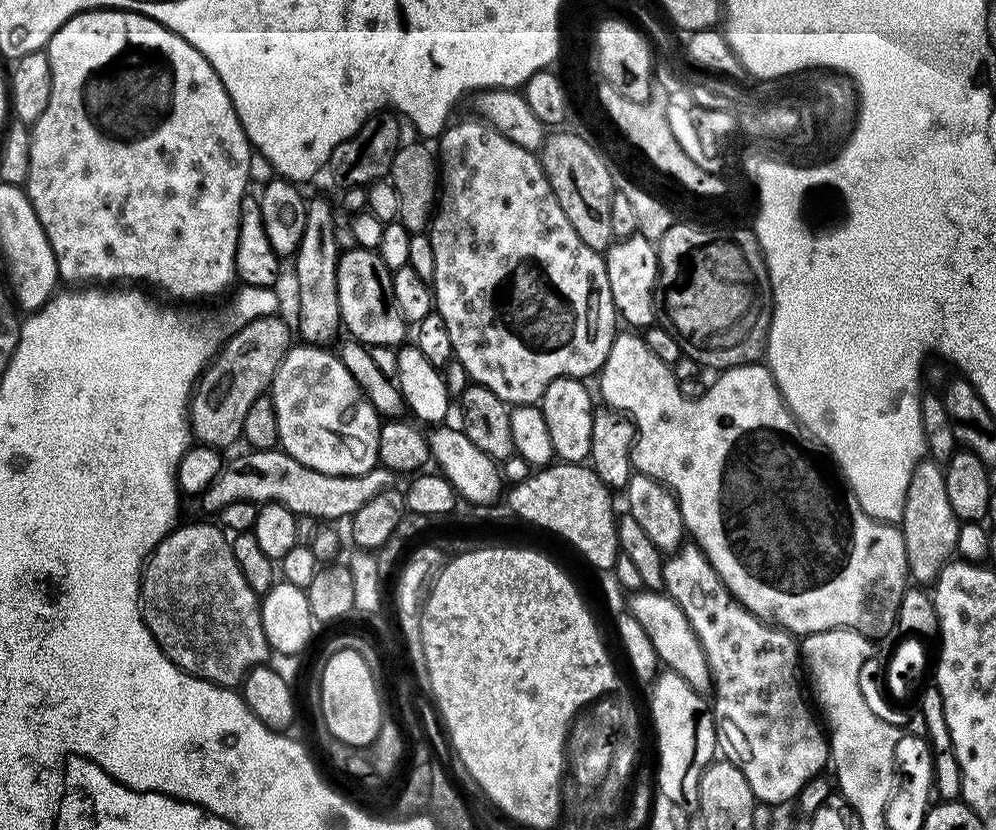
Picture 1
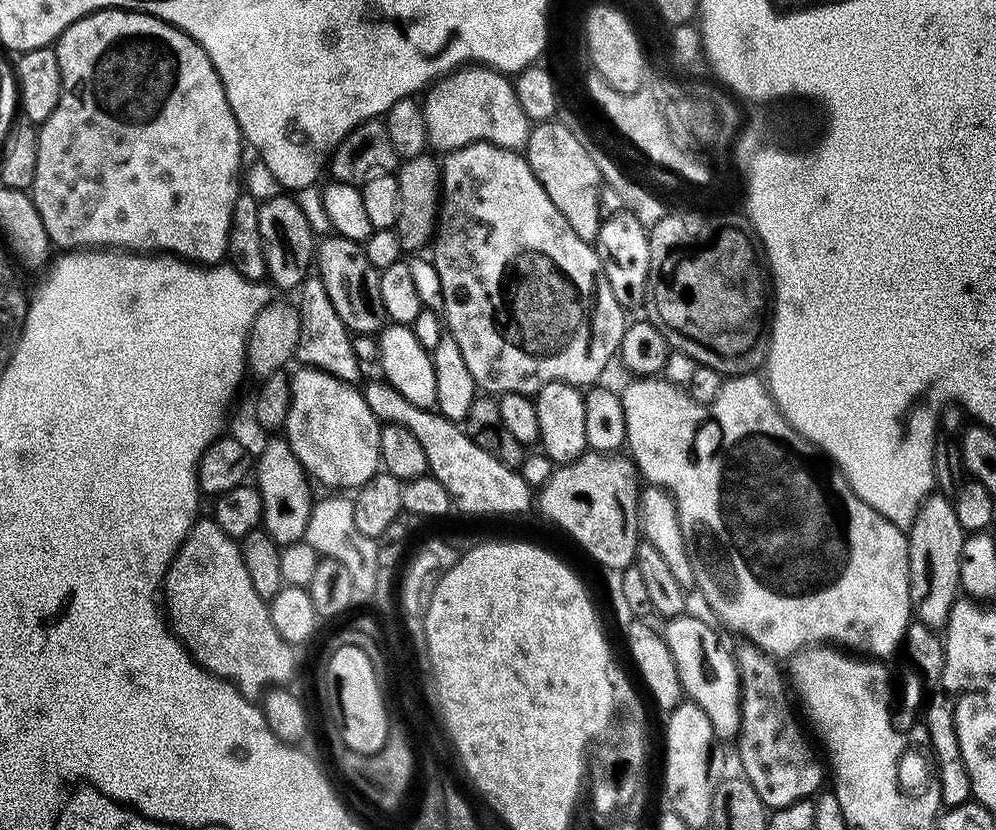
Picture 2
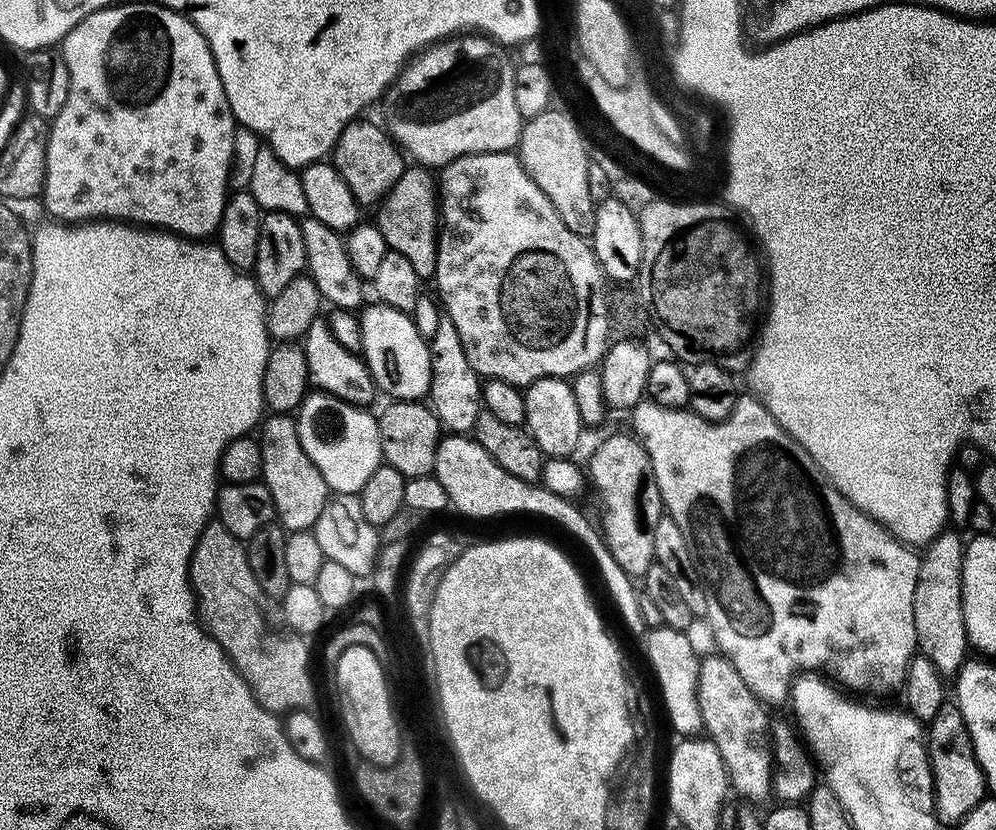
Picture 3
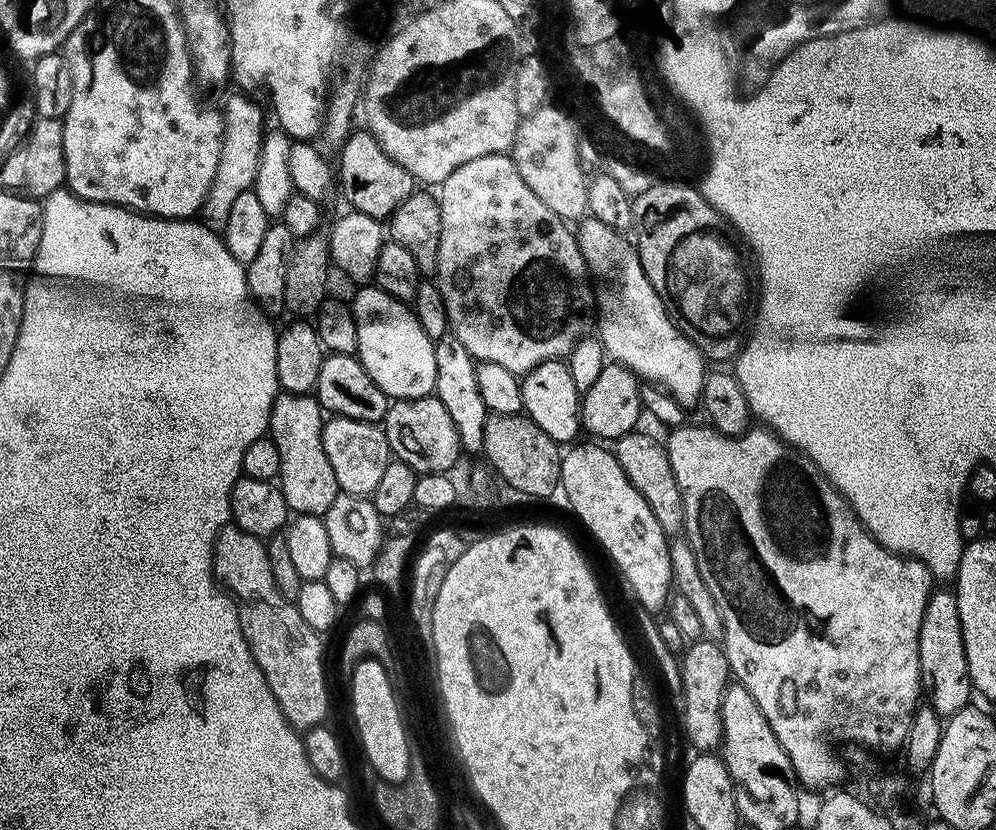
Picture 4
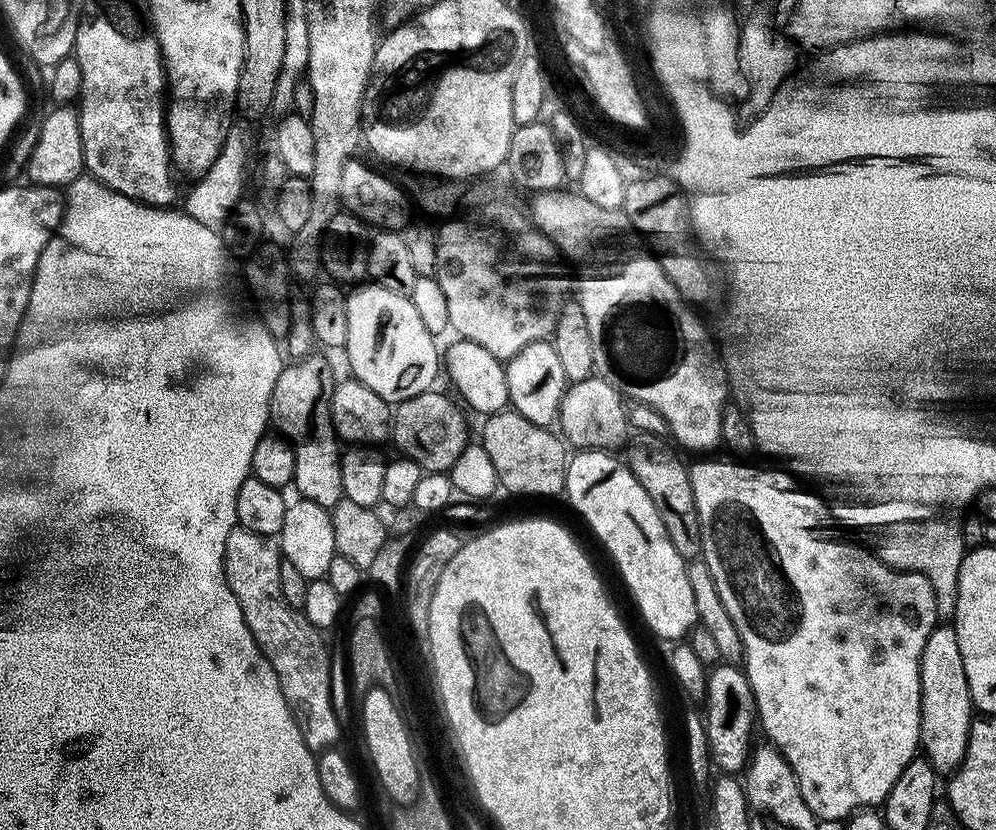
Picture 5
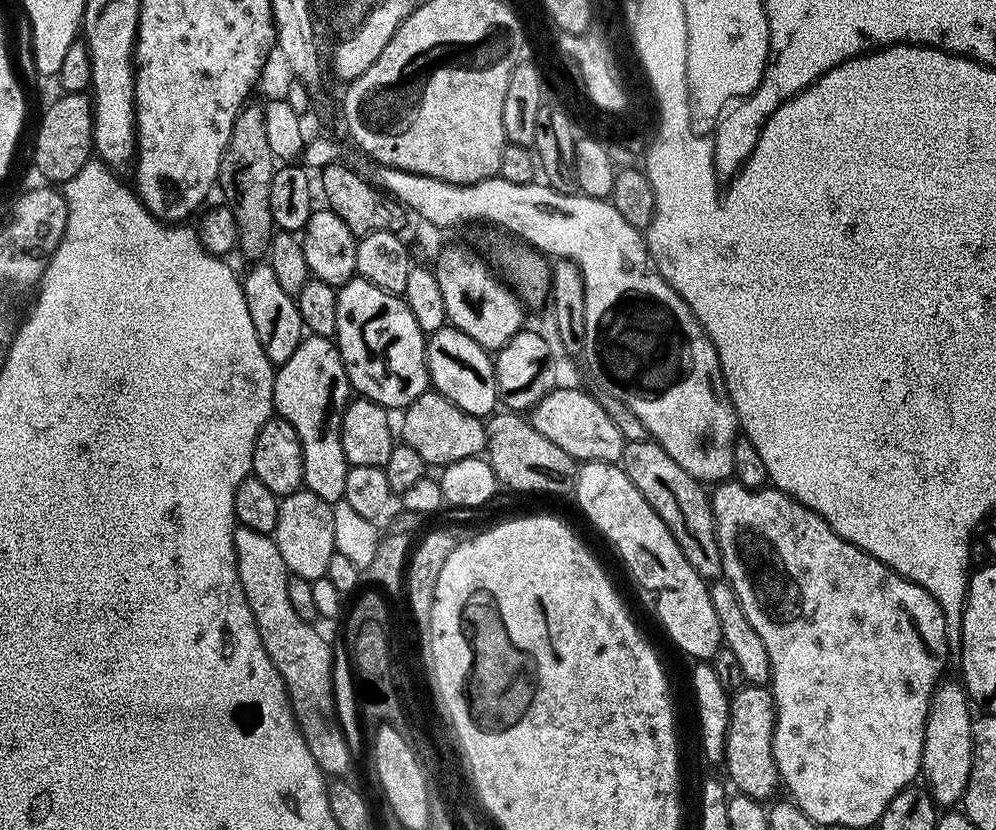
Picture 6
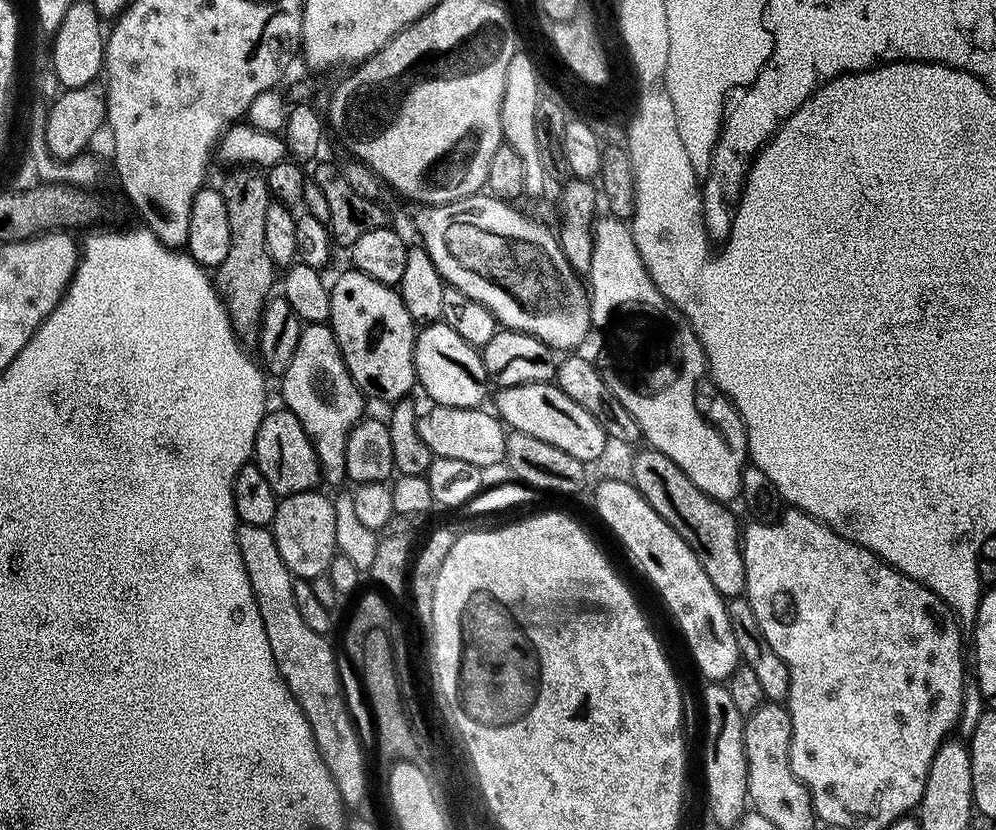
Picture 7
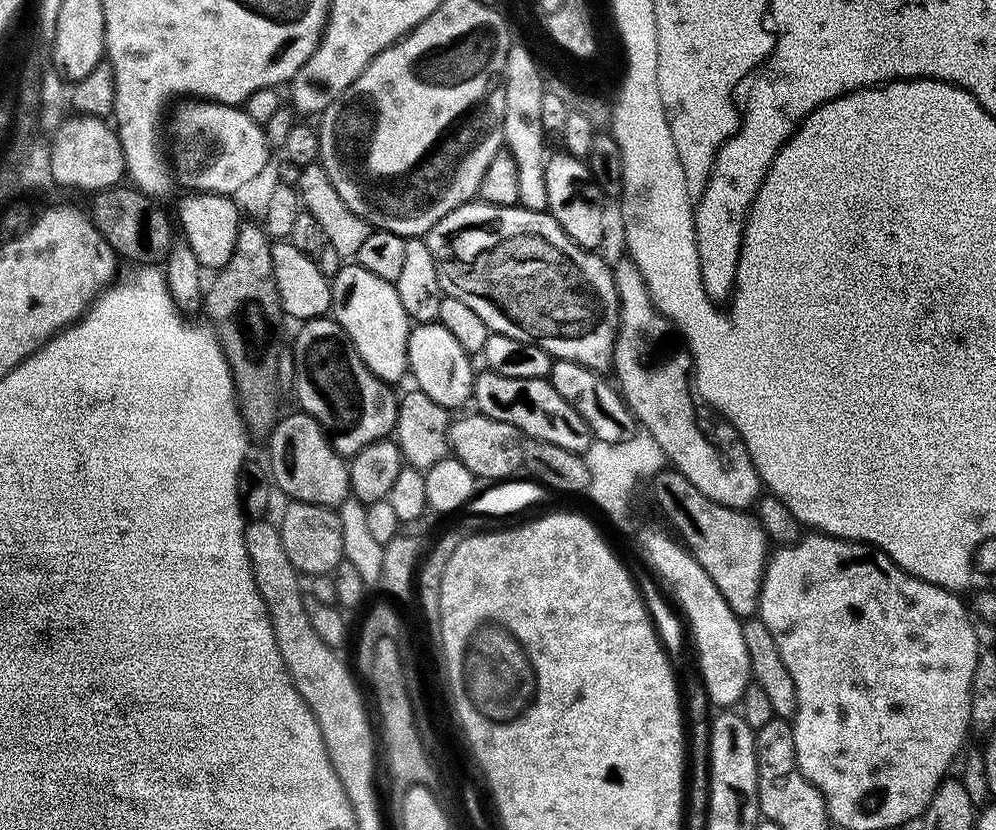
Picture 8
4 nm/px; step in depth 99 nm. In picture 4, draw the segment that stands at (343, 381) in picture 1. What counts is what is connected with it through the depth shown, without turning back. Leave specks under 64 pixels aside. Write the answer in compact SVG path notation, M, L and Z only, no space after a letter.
M329 415L322 424L322 446L326 450L330 466L334 466L334 478L338 478L341 493L371 497L374 486L378 486L390 459L388 439L383 427L345 416Z

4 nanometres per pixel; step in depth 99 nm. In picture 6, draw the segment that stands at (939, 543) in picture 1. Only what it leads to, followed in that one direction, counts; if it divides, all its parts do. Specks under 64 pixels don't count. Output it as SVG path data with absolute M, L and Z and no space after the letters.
M941 679L932 692L922 742L922 780L932 799L940 806L955 805L952 804L955 800L956 803L963 801L964 791L970 782L974 754L972 741L974 712L970 707L968 693L959 679L948 679Z

